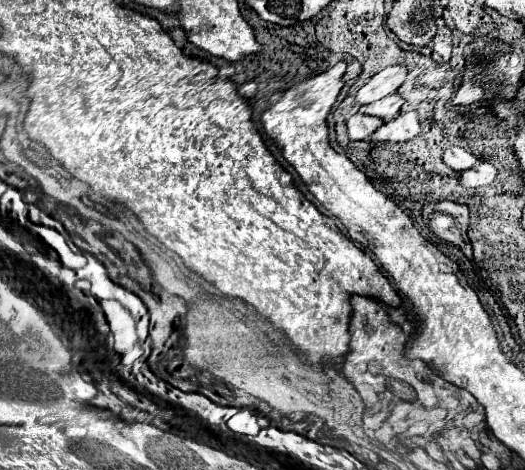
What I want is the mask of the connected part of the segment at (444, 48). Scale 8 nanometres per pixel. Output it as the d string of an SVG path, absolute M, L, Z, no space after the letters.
M448 25L438 27L438 33L432 39L432 49L444 59L450 59L450 51L452 51L452 29Z

